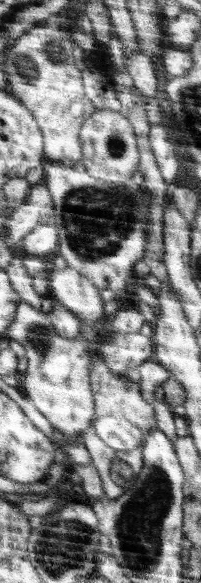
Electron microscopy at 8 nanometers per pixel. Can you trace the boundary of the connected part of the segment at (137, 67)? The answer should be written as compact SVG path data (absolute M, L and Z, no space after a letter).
M135 51L125 60L125 71L133 79L133 86L143 97L160 96L160 77L155 72L153 62L140 51Z

